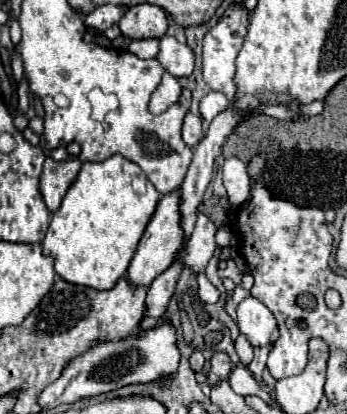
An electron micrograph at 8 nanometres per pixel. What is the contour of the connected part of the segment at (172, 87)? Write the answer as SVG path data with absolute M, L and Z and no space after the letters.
M165 73L161 79L161 85L157 87L157 91L151 97L149 111L163 113L171 105L175 105L179 101L179 97L181 97L181 83L171 73Z

